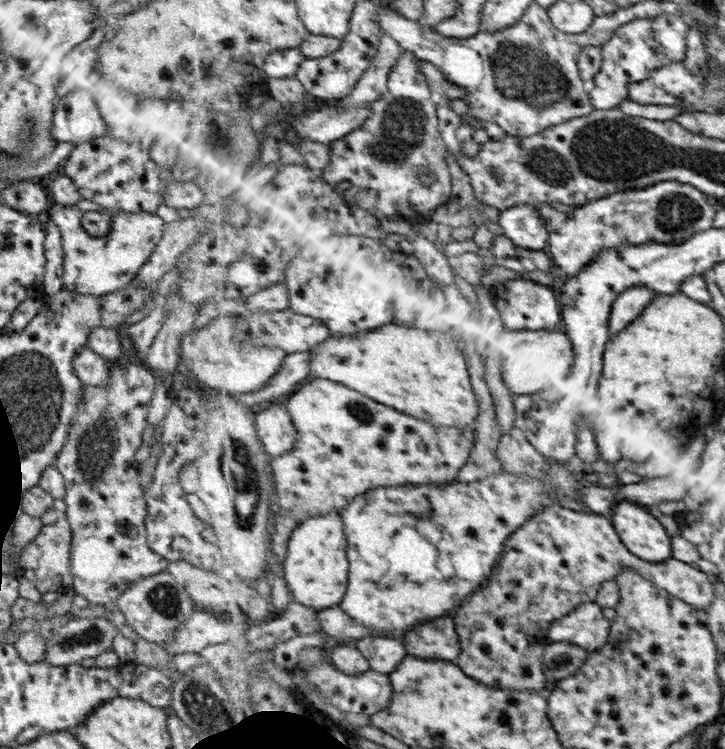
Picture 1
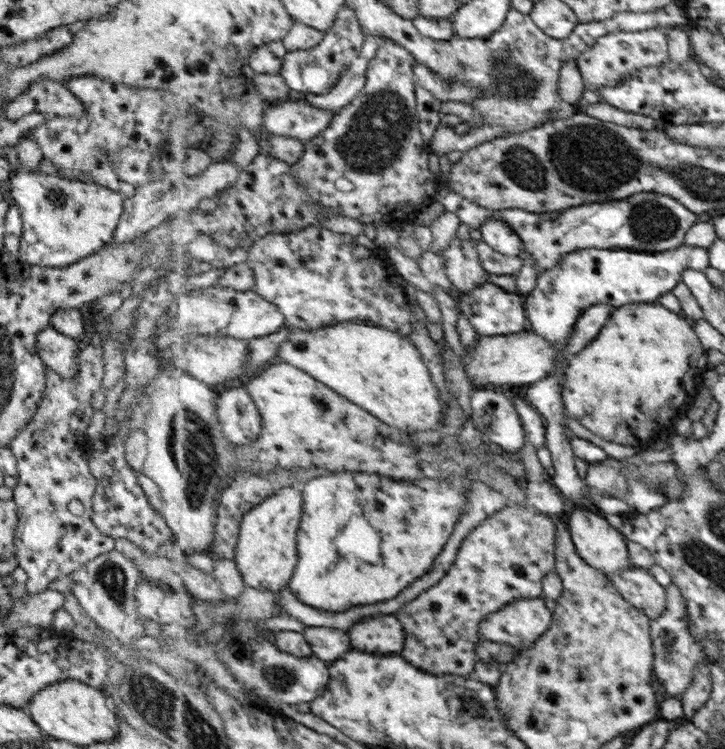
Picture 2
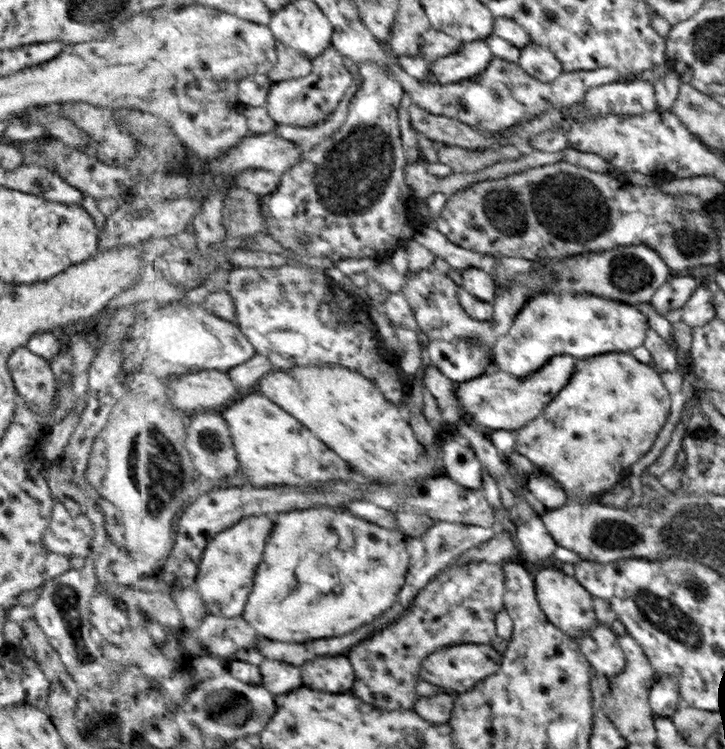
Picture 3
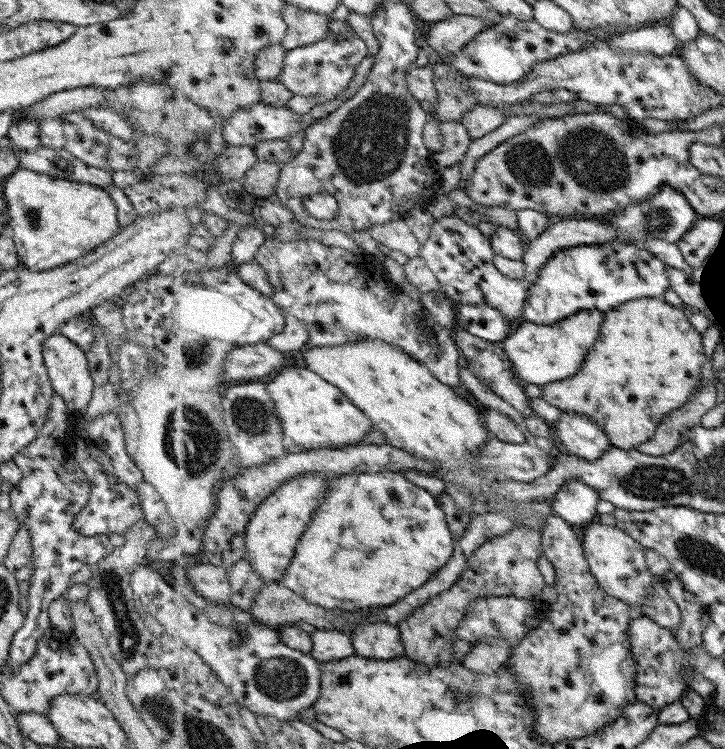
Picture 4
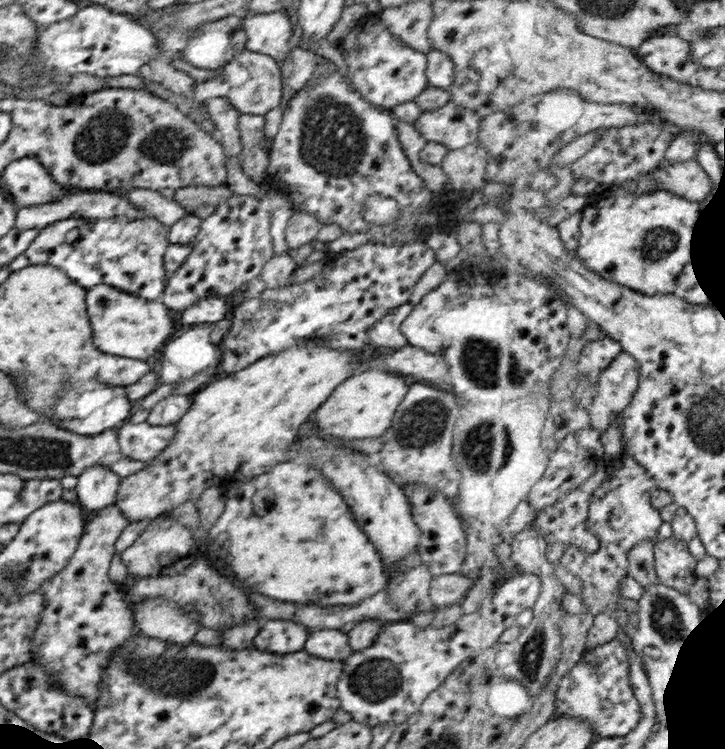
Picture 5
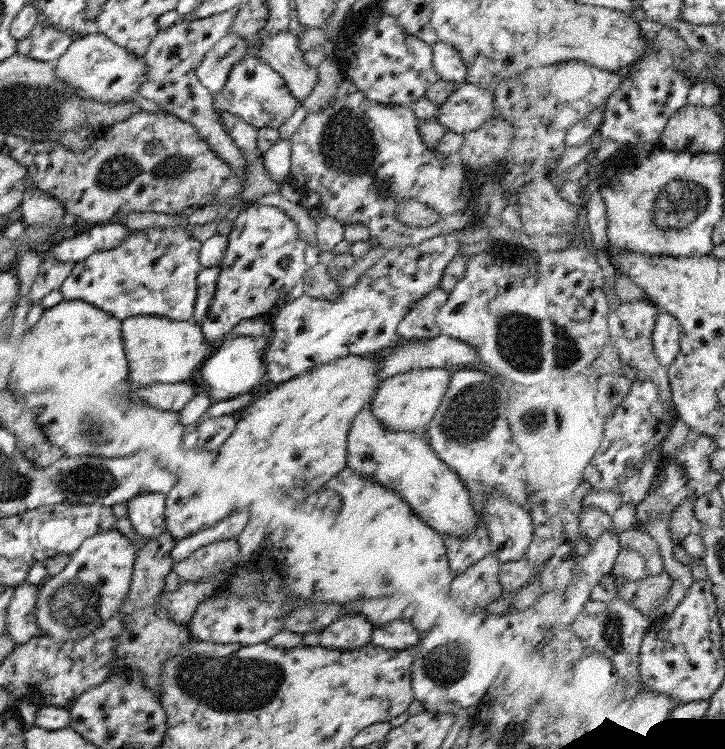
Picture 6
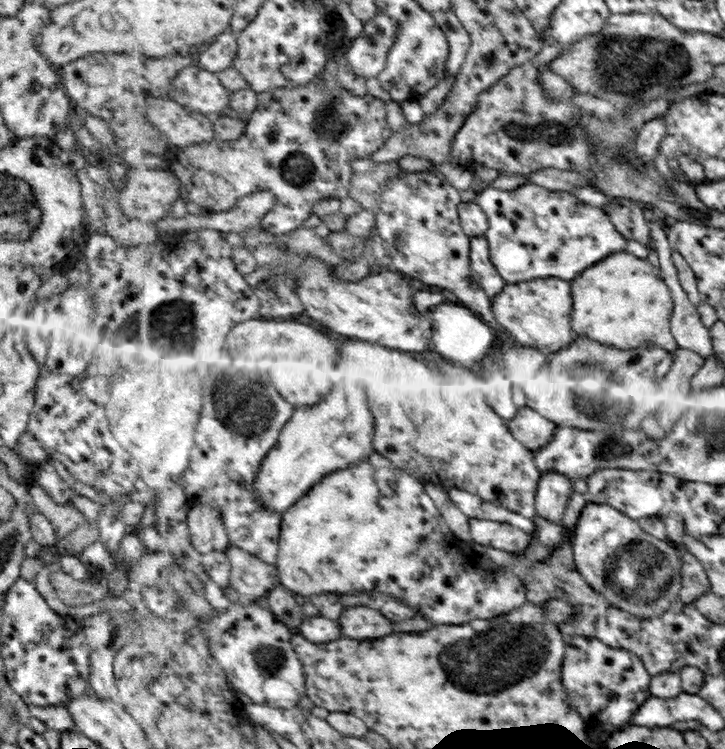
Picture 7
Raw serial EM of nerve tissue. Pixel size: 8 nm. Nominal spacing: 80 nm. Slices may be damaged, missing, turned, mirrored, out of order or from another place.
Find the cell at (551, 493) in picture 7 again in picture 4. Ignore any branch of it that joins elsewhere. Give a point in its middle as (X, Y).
(578, 504)

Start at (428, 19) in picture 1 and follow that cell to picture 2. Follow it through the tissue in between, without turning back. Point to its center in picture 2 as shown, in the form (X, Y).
(437, 3)

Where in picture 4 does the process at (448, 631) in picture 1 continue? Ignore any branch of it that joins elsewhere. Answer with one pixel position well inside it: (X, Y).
(383, 641)

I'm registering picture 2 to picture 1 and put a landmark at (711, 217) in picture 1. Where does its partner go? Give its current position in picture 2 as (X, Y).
(686, 229)

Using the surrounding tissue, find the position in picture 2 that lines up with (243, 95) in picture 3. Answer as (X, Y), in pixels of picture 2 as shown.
(258, 66)

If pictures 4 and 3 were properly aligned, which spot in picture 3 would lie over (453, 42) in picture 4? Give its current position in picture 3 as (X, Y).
(439, 83)

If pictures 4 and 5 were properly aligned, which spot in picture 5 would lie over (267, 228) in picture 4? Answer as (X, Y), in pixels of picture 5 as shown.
(427, 231)

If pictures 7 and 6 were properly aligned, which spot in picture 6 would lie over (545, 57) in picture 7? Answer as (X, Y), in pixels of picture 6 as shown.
(127, 97)

